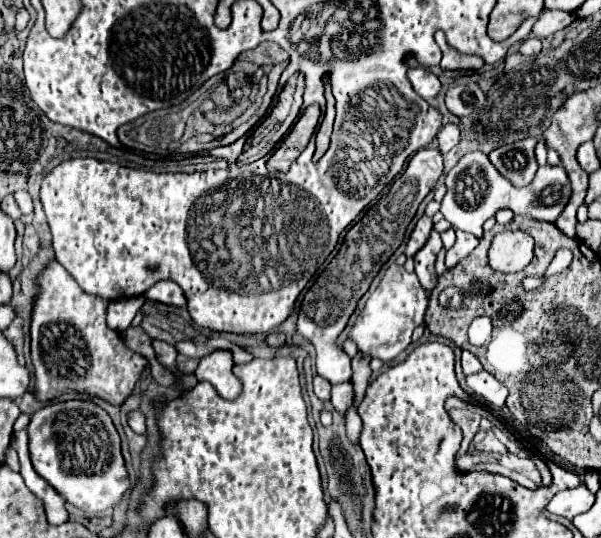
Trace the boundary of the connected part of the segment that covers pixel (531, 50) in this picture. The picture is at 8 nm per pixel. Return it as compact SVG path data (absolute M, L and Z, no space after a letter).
M528 38L528 40L520 46L520 52L526 54L526 56L536 56L540 50L542 50L542 42L540 42L538 38Z

